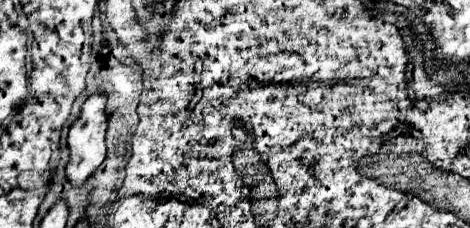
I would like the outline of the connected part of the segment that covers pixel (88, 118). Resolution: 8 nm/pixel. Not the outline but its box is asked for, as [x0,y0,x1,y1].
[66,93,106,185]

